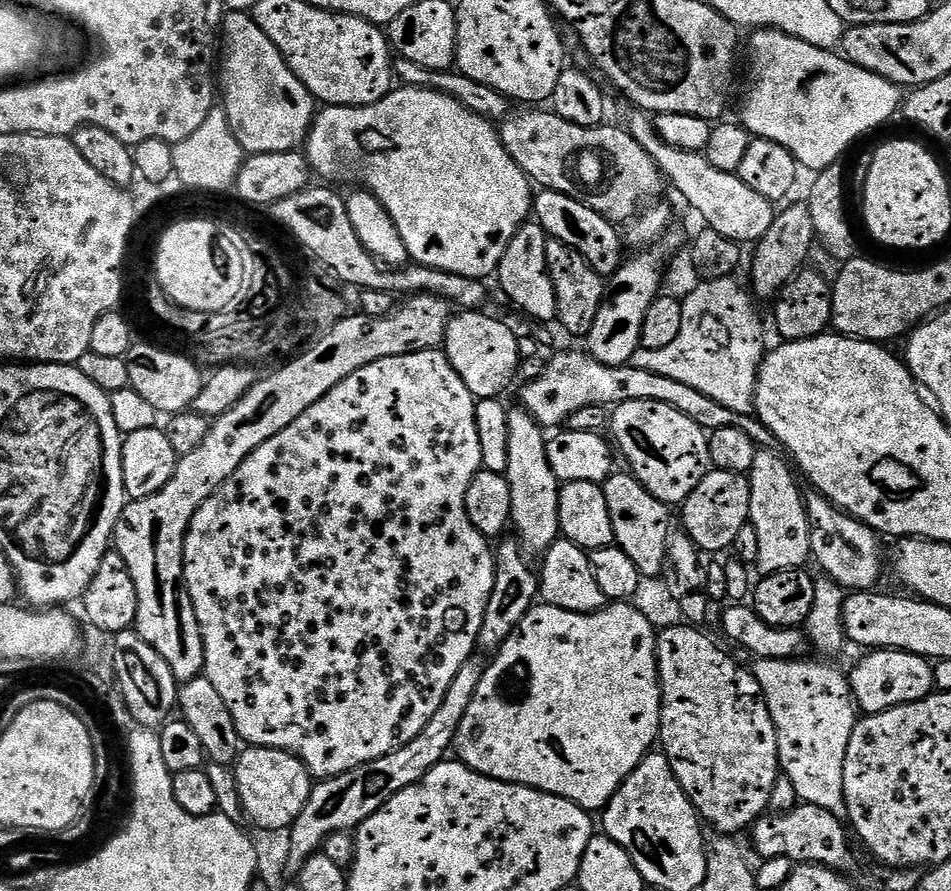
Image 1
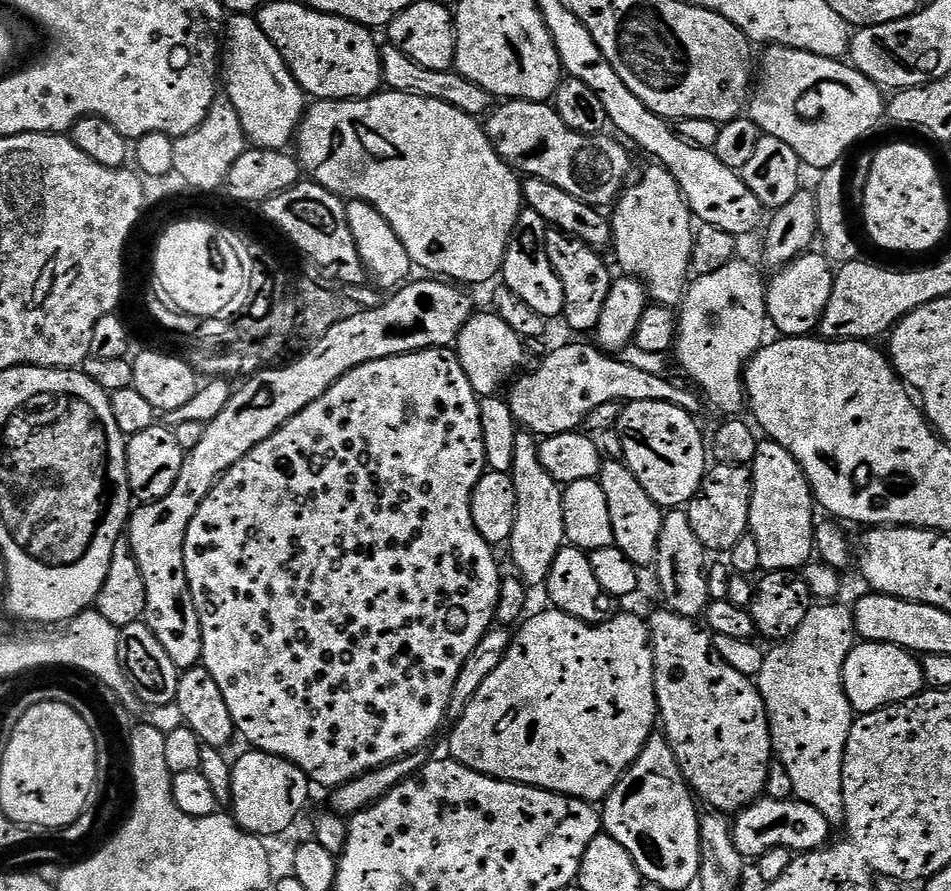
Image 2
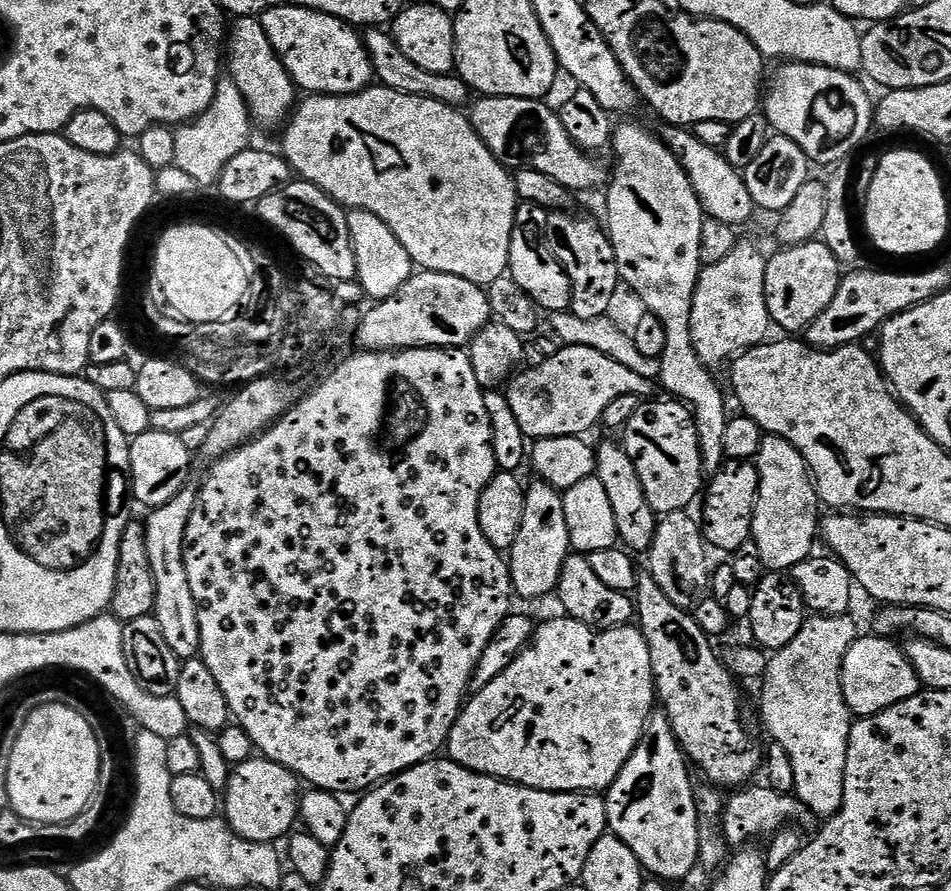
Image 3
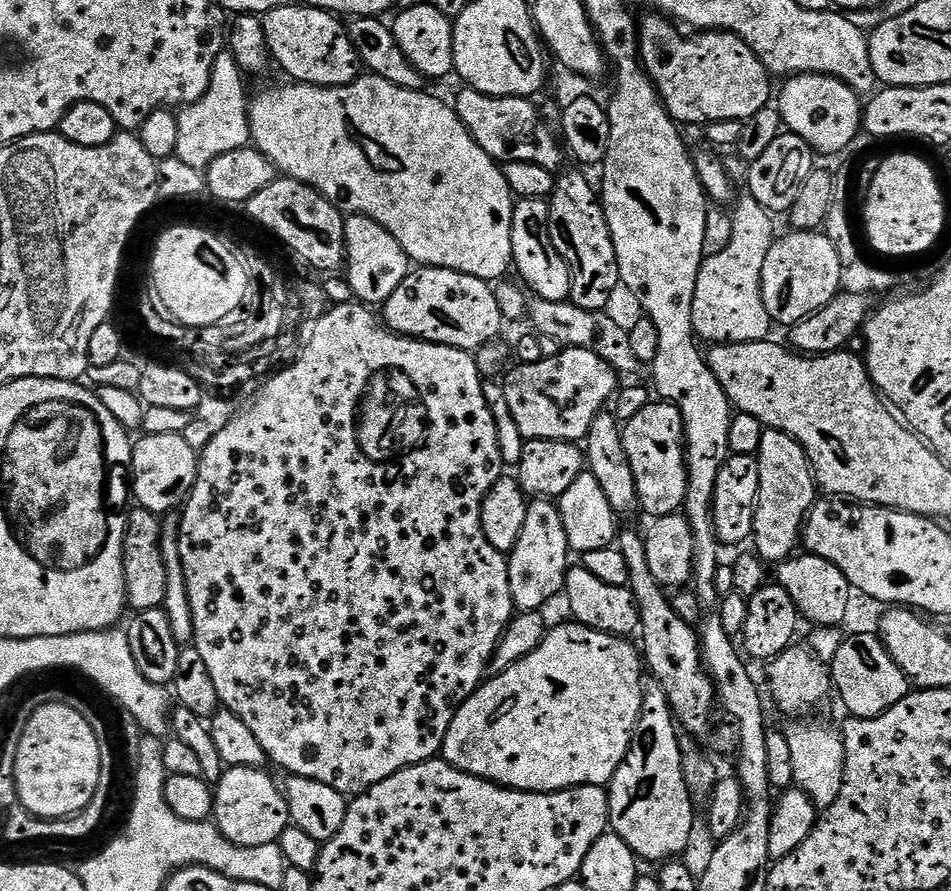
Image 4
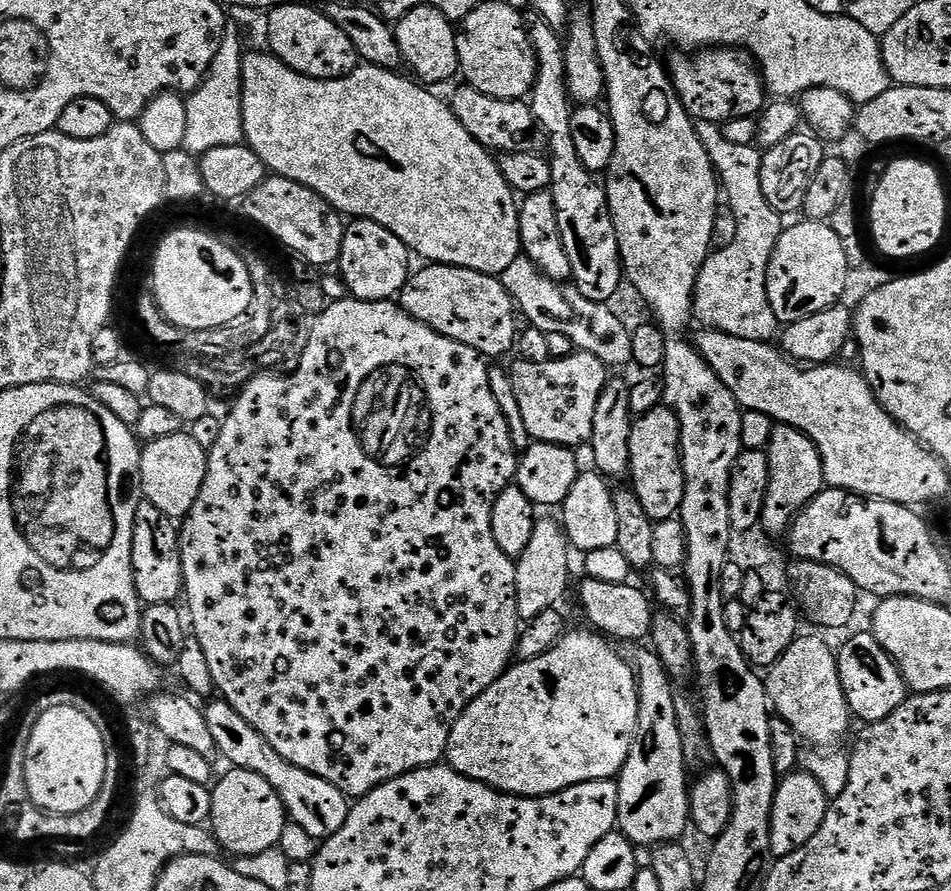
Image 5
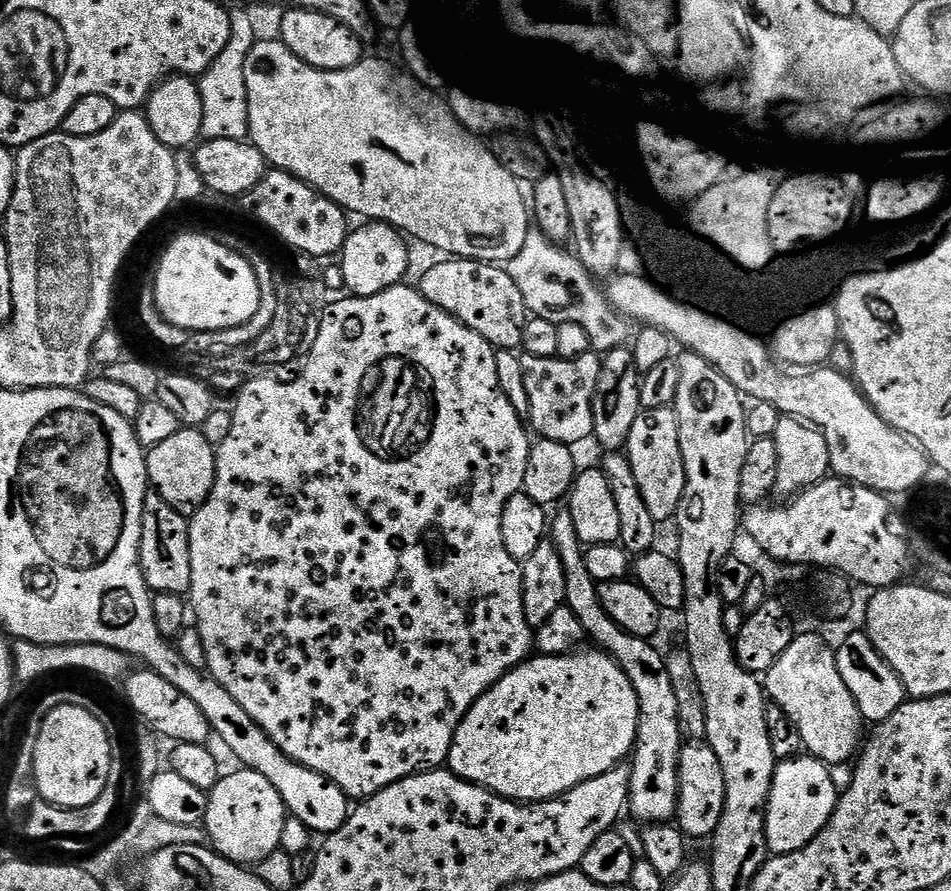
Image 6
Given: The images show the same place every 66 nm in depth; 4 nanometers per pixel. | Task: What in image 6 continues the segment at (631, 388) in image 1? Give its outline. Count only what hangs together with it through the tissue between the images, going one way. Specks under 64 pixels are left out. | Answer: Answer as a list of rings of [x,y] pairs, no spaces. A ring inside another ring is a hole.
[[[589,350],[572,361],[532,360],[529,368],[527,365],[523,369],[524,399],[528,401],[526,420],[539,439],[577,446],[592,436],[592,399],[594,386],[598,386],[600,361],[595,351]]]

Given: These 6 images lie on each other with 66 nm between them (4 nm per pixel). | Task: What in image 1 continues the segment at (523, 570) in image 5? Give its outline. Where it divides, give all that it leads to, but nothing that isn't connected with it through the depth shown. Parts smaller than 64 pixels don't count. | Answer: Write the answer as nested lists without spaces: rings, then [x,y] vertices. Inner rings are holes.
[[[512,406],[508,409],[508,422],[510,435],[507,444],[506,470],[503,473],[510,486],[512,507],[510,524],[513,529],[516,527],[515,535],[525,553],[543,554],[561,535],[558,498],[562,481],[554,474],[554,470],[550,470],[549,437],[538,421],[522,406]]]

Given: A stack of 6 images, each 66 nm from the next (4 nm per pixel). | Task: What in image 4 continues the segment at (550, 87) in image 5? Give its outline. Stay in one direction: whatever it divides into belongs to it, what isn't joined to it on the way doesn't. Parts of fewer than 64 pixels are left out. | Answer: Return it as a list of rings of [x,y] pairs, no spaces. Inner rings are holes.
[[[566,172],[557,179],[556,188],[548,200],[550,242],[554,242],[554,250],[562,254],[570,270],[571,303],[584,311],[603,312],[609,307],[607,304],[616,288],[621,287],[614,238],[610,238],[610,226],[594,184],[580,172]]]

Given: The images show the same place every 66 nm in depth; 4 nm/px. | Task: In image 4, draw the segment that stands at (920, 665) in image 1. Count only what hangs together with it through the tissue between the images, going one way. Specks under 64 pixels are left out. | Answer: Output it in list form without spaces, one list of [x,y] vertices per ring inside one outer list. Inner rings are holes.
[[[879,635],[851,636],[843,639],[841,648],[830,661],[831,687],[840,695],[849,717],[869,720],[890,710],[910,691],[908,675],[901,670],[898,662],[888,653],[888,647]]]

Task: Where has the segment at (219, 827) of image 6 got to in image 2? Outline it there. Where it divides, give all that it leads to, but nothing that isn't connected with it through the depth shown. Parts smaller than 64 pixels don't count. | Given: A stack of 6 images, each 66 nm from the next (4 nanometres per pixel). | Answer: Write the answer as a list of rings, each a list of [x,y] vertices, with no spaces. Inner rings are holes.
[[[244,750],[232,764],[231,815],[245,832],[269,838],[284,832],[300,816],[308,804],[308,775],[294,762],[269,752]]]

